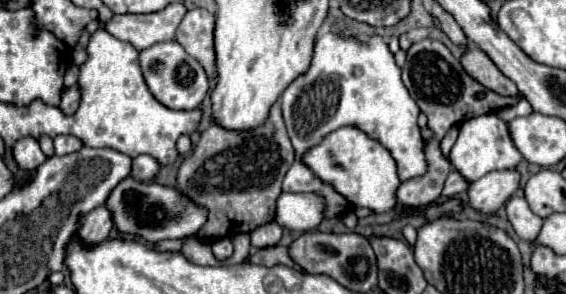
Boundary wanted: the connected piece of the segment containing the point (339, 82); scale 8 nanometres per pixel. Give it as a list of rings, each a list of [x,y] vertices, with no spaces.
[[[326,33],[316,41],[308,73],[288,85],[280,97],[288,137],[296,149],[296,163],[284,177],[284,193],[320,193],[326,199],[326,219],[336,219],[346,211],[348,201],[338,195],[332,185],[322,183],[304,163],[300,163],[304,151],[318,145],[324,135],[344,125],[356,125],[366,135],[380,141],[392,153],[402,181],[426,173],[424,145],[416,123],[420,109],[404,87],[400,73],[402,71],[396,65],[392,51],[380,35],[370,35],[360,41],[358,37]]]

